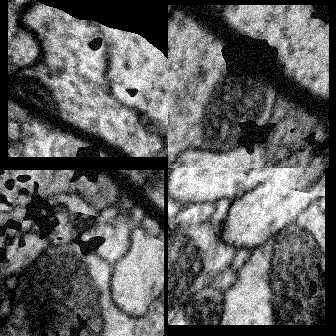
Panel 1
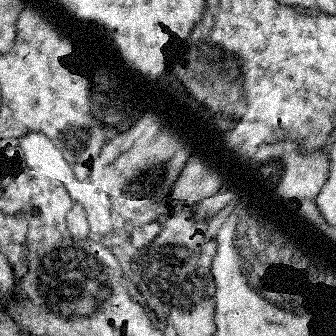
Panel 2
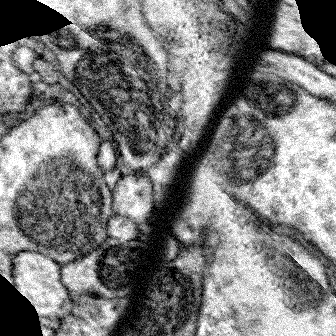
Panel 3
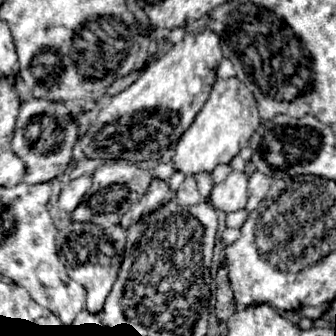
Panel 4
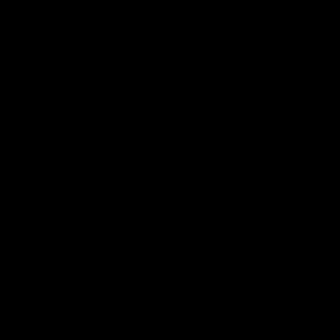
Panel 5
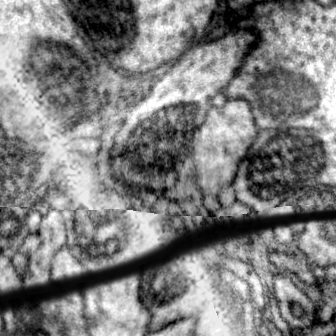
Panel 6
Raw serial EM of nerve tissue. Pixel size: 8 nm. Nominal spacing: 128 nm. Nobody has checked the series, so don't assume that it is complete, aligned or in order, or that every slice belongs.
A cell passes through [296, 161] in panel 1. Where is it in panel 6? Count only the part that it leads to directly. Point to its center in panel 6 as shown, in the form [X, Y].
[225, 132]

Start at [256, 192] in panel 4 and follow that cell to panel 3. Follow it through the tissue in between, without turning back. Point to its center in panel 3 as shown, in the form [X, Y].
[118, 227]

